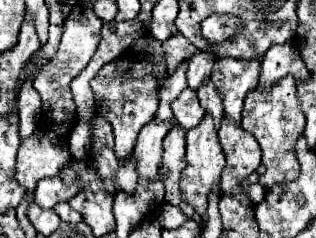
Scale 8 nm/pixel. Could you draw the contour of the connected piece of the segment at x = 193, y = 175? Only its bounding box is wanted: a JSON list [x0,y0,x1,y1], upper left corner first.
[180,115,226,221]

